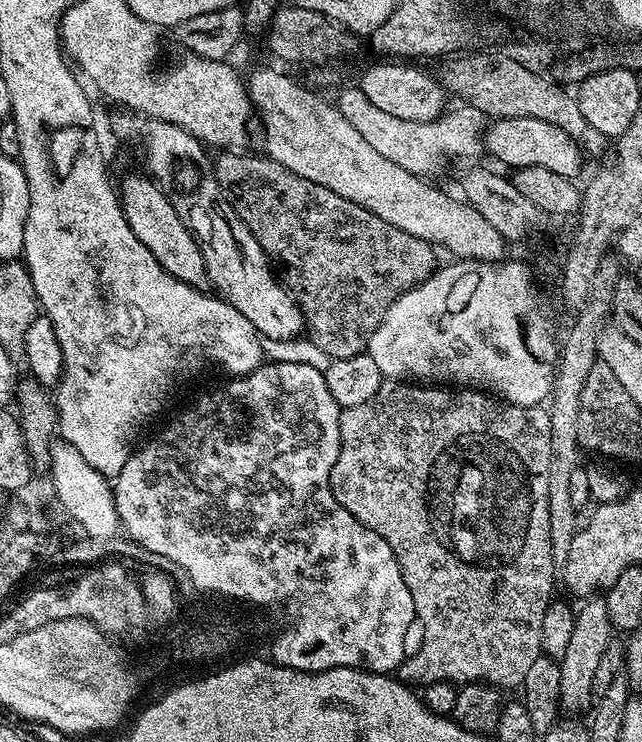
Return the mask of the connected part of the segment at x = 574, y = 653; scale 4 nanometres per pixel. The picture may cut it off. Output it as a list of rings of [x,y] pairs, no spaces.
[[[588,598],[581,604],[584,605],[577,607],[574,612],[570,642],[558,658],[561,670],[560,707],[572,718],[579,717],[579,712],[587,713],[592,707],[592,687],[595,686],[594,674],[598,670],[598,658],[602,658],[606,646],[614,639],[614,629],[606,614],[604,599]]]

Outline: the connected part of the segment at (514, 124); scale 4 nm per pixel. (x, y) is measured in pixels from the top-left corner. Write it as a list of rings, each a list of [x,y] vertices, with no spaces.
[[[538,118],[493,119],[483,133],[482,144],[494,159],[509,164],[512,170],[540,166],[542,170],[572,178],[580,168],[580,145],[570,138],[570,134],[566,134],[566,130],[558,130],[553,124]]]

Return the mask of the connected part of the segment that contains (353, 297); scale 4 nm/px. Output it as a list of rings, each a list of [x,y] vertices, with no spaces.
[[[244,150],[221,151],[217,155],[220,157],[215,157],[214,160],[216,181],[224,191],[224,199],[238,214],[238,218],[242,218],[242,222],[246,222],[250,234],[254,234],[254,238],[258,240],[258,246],[262,246],[262,250],[268,256],[269,261],[278,268],[280,264],[281,269],[279,268],[279,271],[282,273],[282,283],[291,292],[296,303],[300,305],[300,312],[304,316],[307,339],[312,340],[313,344],[318,346],[318,350],[329,361],[354,358],[358,354],[367,352],[370,338],[374,334],[376,327],[382,322],[386,310],[390,310],[390,306],[399,296],[406,294],[412,288],[416,288],[422,282],[426,282],[432,276],[432,273],[436,271],[438,267],[438,261],[436,261],[437,249],[433,245],[426,243],[422,238],[414,238],[414,234],[406,234],[406,230],[398,230],[398,226],[390,226],[390,222],[378,218],[378,214],[374,214],[362,206],[334,194],[334,190],[326,190],[326,186],[318,186],[318,182],[310,182],[306,178],[286,170],[278,162],[269,160],[267,156],[263,154],[247,156],[246,153],[247,151]]]

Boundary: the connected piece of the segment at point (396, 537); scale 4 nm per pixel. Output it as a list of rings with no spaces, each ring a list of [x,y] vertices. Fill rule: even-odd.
[[[385,379],[380,385],[380,389],[374,394],[374,398],[370,398],[366,402],[362,402],[358,406],[350,406],[349,408],[340,409],[340,421],[338,422],[338,430],[340,431],[340,449],[338,450],[338,458],[334,461],[334,470],[330,470],[330,486],[332,487],[334,498],[342,505],[357,522],[362,526],[368,527],[376,534],[380,534],[382,538],[389,543],[392,548],[397,564],[400,568],[400,574],[404,578],[404,583],[412,602],[414,602],[414,610],[416,611],[415,619],[422,622],[422,627],[426,630],[426,638],[422,638],[422,652],[414,654],[410,658],[404,659],[398,669],[399,679],[403,680],[405,684],[414,686],[420,680],[420,672],[424,672],[424,668],[428,668],[428,672],[440,672],[440,676],[446,677],[446,682],[457,686],[465,684],[490,684],[494,688],[507,690],[507,688],[514,688],[514,690],[521,687],[521,681],[524,681],[526,674],[529,673],[531,662],[537,659],[542,654],[542,618],[546,618],[546,610],[549,604],[554,599],[552,593],[552,583],[557,583],[558,580],[558,566],[552,561],[551,556],[551,542],[550,542],[550,511],[547,510],[547,478],[549,477],[550,465],[550,418],[549,409],[544,406],[537,406],[535,408],[520,408],[516,404],[505,404],[496,398],[489,398],[483,392],[477,392],[475,389],[461,389],[449,388],[446,386],[421,386],[416,382],[405,382],[402,380]],[[416,664],[420,664],[420,672],[408,672],[408,668],[416,668]]]

